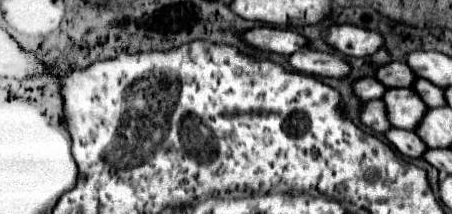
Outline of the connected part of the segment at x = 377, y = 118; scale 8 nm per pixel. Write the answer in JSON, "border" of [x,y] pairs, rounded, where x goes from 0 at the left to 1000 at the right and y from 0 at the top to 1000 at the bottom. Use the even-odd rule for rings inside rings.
{"border":[[[845,467],[810,477],[810,505],[801,514],[796,561],[827,617],[858,617],[867,598],[867,579],[854,551],[854,495]]]}

